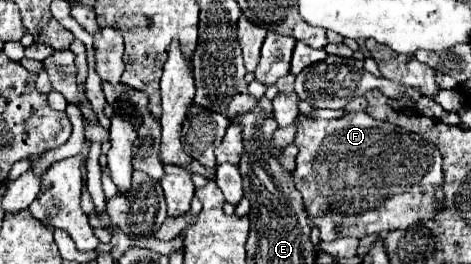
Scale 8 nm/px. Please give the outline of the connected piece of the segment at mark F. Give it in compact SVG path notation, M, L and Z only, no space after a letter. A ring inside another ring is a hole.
M365 111L345 113L343 117L337 117L337 119L319 119L319 117L299 115L297 125L299 127L297 127L297 135L295 135L295 145L299 147L299 155L297 155L297 169L295 169L295 187L301 191L303 203L309 211L309 215L313 217L315 225L319 225L323 241L331 241L331 239L345 237L345 235L359 239L359 237L365 237L371 233L387 233L393 229L407 229L419 221L433 219L443 209L443 187L441 187L443 185L443 155L437 147L415 147L415 141L411 141L411 137L415 137L415 135L409 135L409 141L405 141L407 139L405 129L401 129L393 123L387 123L387 121L377 121L371 115L367 115Z

